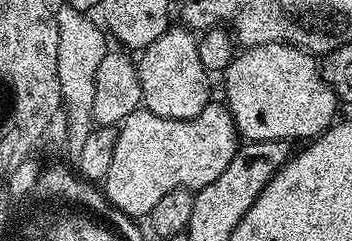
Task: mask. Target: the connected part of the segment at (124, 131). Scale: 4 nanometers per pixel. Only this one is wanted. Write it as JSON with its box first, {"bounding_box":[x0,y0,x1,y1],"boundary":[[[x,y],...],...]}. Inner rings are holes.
{"bounding_box":[103,102,239,217],"boundary":[[[210,102],[190,120],[163,118],[144,106],[137,107],[117,128],[115,154],[103,181],[105,197],[123,214],[148,217],[163,194],[176,188],[196,190],[215,182],[231,166],[238,147],[239,133],[224,103]]]}

